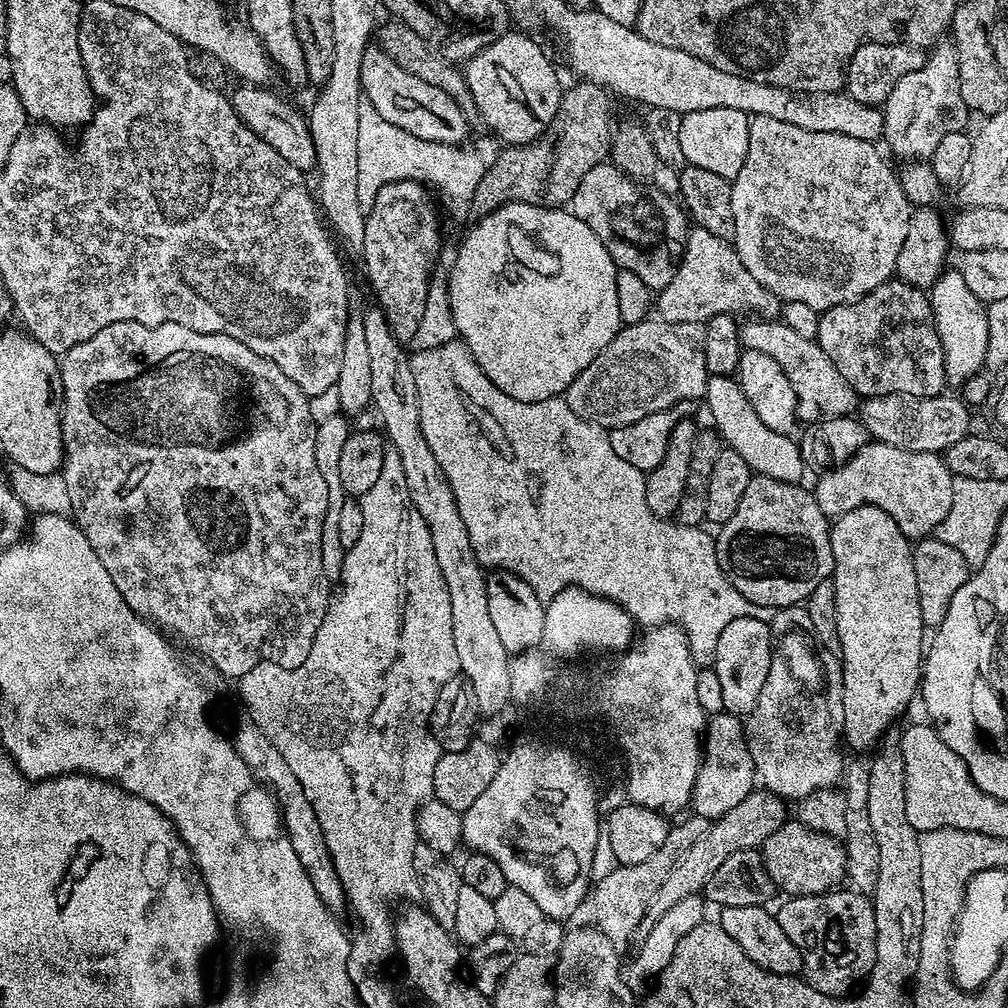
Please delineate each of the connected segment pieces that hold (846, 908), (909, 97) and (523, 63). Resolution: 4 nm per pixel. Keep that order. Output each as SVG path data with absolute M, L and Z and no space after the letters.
M855 890L840 891L823 892L821 896L794 896L785 899L785 904L774 912L778 926L786 930L786 938L798 946L803 980L827 996L842 996L863 985L876 957L871 899Z
M952 42L944 43L937 43L928 52L928 61L918 70L910 70L910 74L906 74L906 78L900 78L894 86L894 90L882 105L884 114L883 143L888 143L892 147L893 154L901 156L901 161L927 161L934 154L934 149L937 148L938 142L942 142L942 138L946 138L946 134L963 132L969 127L967 124L968 119L970 119L970 113L966 102L962 102L962 90L960 89L960 79L958 78L956 45Z
M509 30L502 38L490 42L490 46L486 46L467 61L463 73L476 103L479 119L484 119L492 127L493 134L498 139L504 140L500 142L505 145L529 144L532 140L543 136L558 114L562 87L560 88L560 80L556 77L556 68L548 61L547 54L540 49L539 42L531 40L524 32Z

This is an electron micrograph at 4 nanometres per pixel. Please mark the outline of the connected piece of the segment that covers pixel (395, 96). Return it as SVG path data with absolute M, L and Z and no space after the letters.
M369 46L364 51L364 57L360 63L360 87L363 99L372 104L374 110L378 110L378 114L382 114L382 118L386 118L386 122L390 122L390 126L398 126L402 130L430 142L463 145L467 141L464 139L468 136L470 118L458 106L458 102L454 102L454 98L450 98L450 94L438 90L438 86L430 86L430 82L422 82L422 78L414 78L414 74L406 74L406 70L402 70L402 66L398 66L396 61L390 59L379 46Z

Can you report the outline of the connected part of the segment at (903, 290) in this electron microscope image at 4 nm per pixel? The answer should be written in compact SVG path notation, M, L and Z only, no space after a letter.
M899 278L888 280L882 286L878 286L874 290L870 290L864 296L859 296L857 300L850 301L849 304L839 304L838 306L828 308L825 312L820 313L818 334L816 335L815 341L817 344L822 346L822 350L826 350L826 358L830 358L830 362L834 362L834 366L838 370L838 374L842 374L842 378L854 389L857 397L939 396L945 391L944 384L946 385L948 375L946 374L946 366L944 365L942 342L938 338L938 330L936 329L936 323L932 317L932 302L929 293L925 291L925 289L916 288L913 284L907 284L906 281Z

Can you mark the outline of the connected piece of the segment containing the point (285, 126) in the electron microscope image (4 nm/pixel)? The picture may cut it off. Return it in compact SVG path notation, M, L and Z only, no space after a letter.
M254 84L236 87L240 88L230 92L230 99L232 109L236 111L240 121L251 132L258 134L258 138L262 138L262 142L274 146L274 150L278 150L278 154L282 154L282 158L286 158L286 162L290 162L290 166L294 166L299 172L311 173L316 166L316 150L312 134L308 129L307 119L301 113L299 116L286 101L272 92L268 92L272 90L267 87Z

